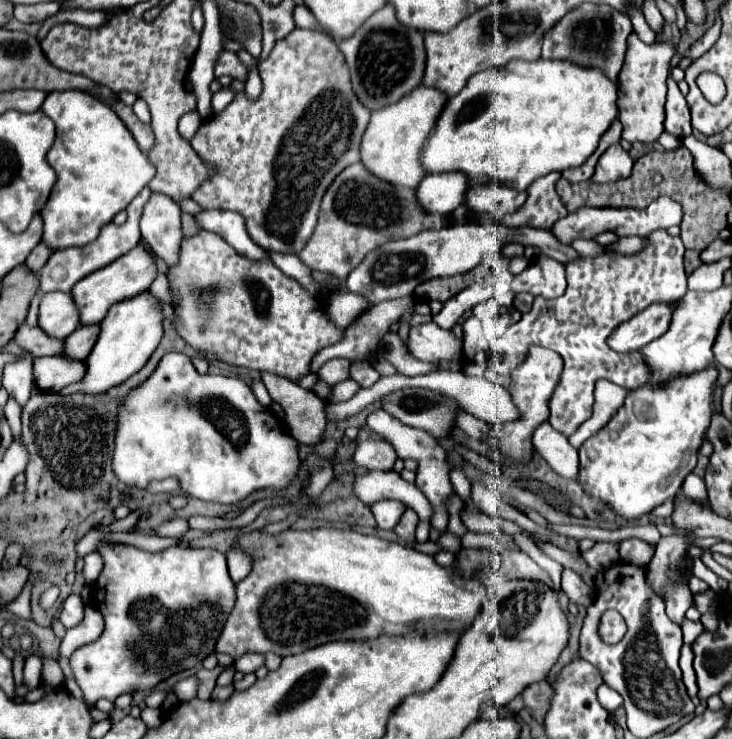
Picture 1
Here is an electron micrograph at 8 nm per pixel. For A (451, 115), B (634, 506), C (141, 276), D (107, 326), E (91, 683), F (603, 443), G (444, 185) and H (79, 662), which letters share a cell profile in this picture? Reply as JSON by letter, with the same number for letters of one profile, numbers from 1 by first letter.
{"A":1,"B":2,"C":3,"D":4,"E":5,"F":2,"G":6,"H":5}

